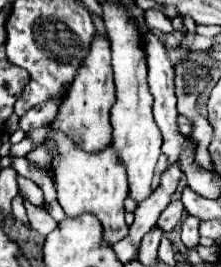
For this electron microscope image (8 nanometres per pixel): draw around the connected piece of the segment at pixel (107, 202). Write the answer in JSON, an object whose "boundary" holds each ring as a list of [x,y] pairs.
{"boundary":[[[53,130],[47,132],[45,142],[55,150],[55,186],[57,186],[57,200],[61,208],[65,210],[65,216],[77,218],[81,214],[93,214],[99,218],[103,226],[103,240],[111,246],[127,236],[127,224],[125,224],[125,210],[123,200],[127,198],[127,176],[123,166],[117,160],[115,150],[109,146],[97,154],[89,154],[81,148],[77,148],[71,138],[65,134],[55,134]]]}

